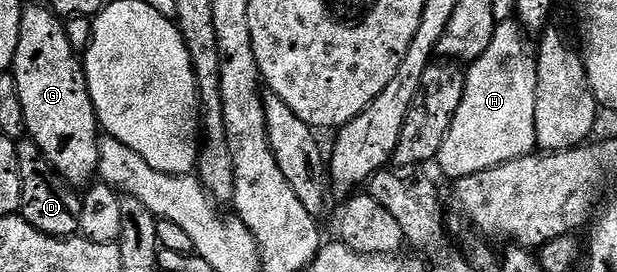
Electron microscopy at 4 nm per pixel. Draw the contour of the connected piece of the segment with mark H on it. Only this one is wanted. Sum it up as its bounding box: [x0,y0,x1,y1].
[435,20,537,181]

